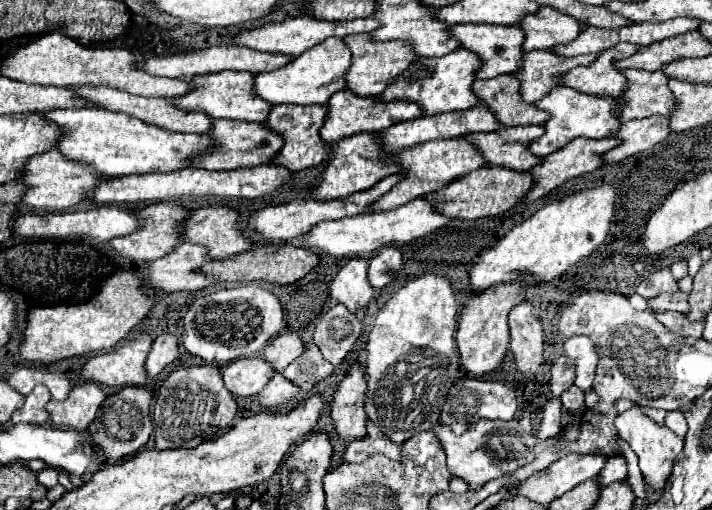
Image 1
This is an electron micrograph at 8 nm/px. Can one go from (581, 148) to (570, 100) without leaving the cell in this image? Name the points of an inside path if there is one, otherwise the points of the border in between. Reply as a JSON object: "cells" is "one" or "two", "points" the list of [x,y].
{"cells":"two","points":[[542,158],[562,149],[567,143],[576,138],[599,140],[615,136]]}

